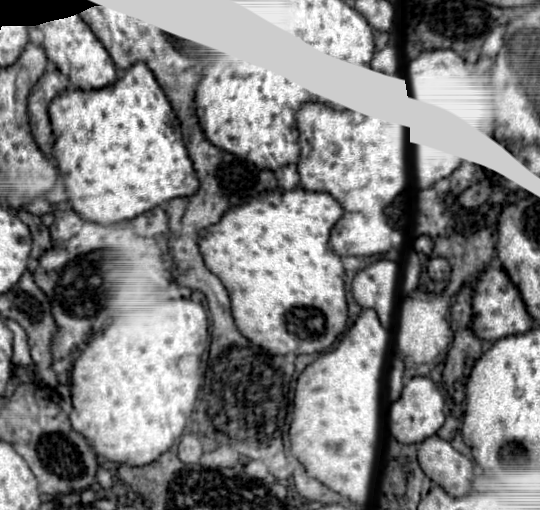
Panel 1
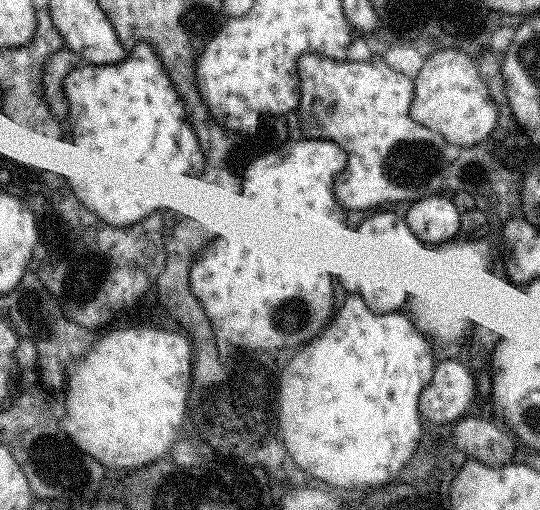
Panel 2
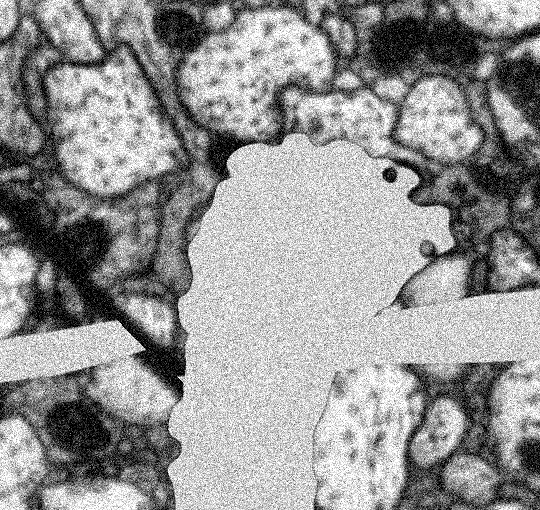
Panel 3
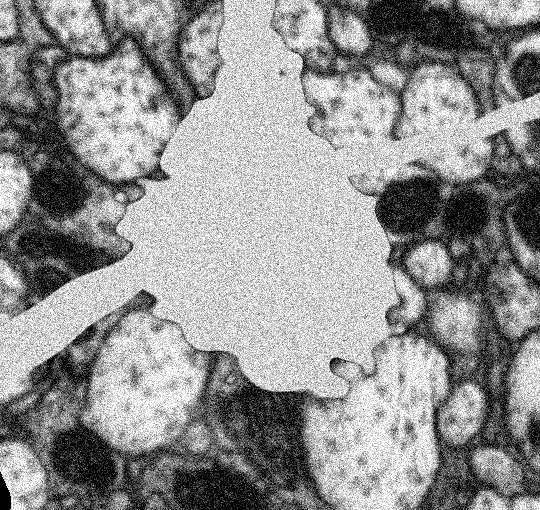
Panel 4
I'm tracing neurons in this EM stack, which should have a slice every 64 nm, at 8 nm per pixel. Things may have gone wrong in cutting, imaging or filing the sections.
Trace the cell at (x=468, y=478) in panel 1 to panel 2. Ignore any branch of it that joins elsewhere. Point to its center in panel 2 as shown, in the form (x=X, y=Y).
(x=479, y=439)

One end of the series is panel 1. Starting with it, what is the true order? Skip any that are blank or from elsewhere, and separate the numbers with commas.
1, 3, 2, 4

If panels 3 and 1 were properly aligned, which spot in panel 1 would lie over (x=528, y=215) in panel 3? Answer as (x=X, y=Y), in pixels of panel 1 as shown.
(x=511, y=246)

